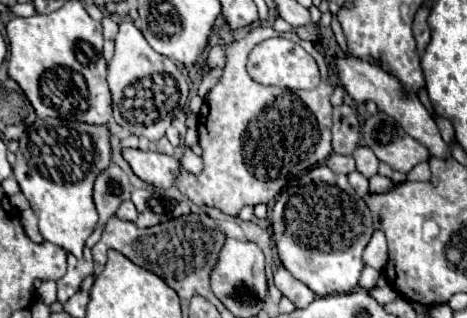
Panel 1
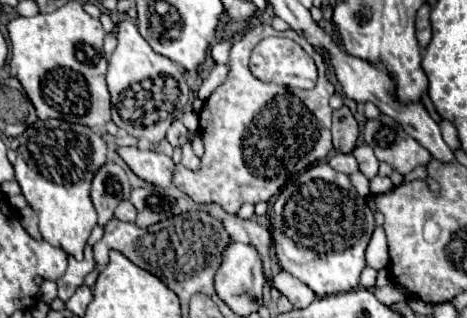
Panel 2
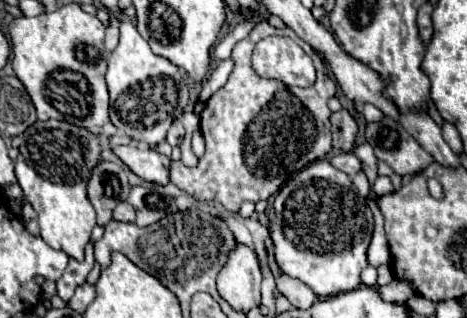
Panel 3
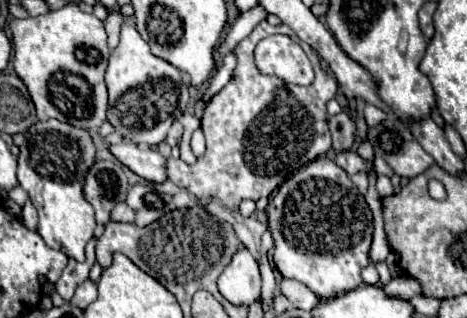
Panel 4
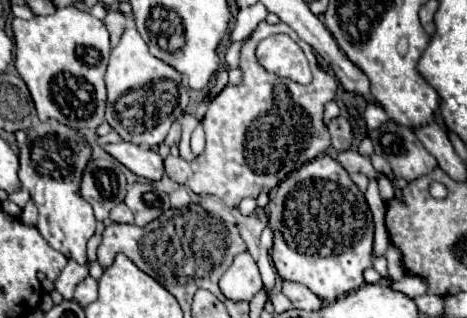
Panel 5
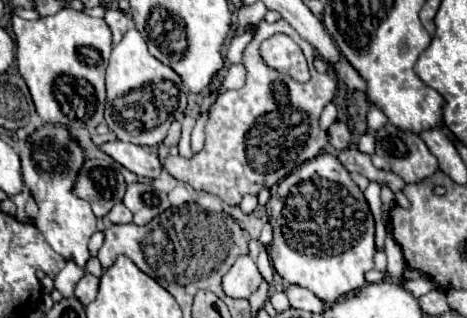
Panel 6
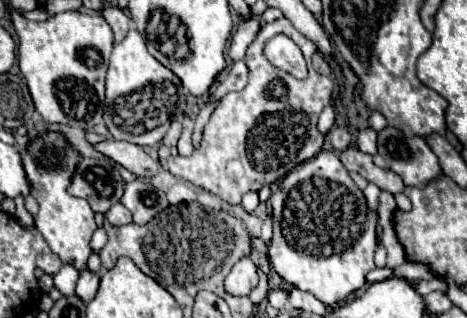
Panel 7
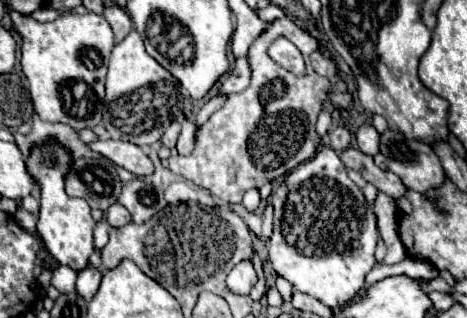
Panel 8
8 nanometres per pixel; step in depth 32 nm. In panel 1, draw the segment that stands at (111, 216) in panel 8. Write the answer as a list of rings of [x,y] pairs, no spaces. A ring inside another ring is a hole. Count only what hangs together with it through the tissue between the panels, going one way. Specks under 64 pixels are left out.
[[[126,200],[126,202],[122,202],[122,204],[118,206],[118,210],[116,210],[116,216],[120,216],[122,220],[128,220],[128,222],[136,222],[136,216],[138,216],[138,212],[136,212],[134,204],[132,204],[130,200]]]

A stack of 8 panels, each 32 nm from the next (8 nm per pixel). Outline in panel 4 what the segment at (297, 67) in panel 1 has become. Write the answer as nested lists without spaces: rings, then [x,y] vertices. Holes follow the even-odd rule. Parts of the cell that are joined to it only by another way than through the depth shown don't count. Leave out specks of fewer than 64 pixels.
[[[274,34],[262,40],[254,52],[256,66],[260,72],[278,76],[286,82],[308,86],[314,80],[314,72],[310,60],[304,50],[284,34]]]

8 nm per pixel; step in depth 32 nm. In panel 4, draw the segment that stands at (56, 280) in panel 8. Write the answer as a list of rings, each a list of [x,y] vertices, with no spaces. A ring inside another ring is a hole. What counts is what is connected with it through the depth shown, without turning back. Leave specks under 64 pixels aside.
[[[92,238],[86,246],[86,262],[76,262],[70,258],[68,266],[64,268],[60,280],[54,284],[56,286],[56,292],[64,298],[64,300],[70,300],[74,296],[74,290],[78,284],[82,284],[86,278],[88,278],[88,272],[96,260],[96,254],[94,254],[94,248],[96,248],[96,242],[98,238]]]

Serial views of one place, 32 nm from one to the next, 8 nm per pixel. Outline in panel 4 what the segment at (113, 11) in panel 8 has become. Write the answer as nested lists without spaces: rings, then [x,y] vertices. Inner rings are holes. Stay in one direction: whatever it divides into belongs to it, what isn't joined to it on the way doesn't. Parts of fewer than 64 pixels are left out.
[[[112,10],[108,12],[108,18],[104,20],[104,28],[106,28],[106,32],[108,32],[108,46],[110,46],[110,50],[118,46],[120,28],[122,28],[122,24],[124,24],[124,22],[126,22],[126,20],[124,20],[124,16],[122,16],[122,14],[112,12]]]

